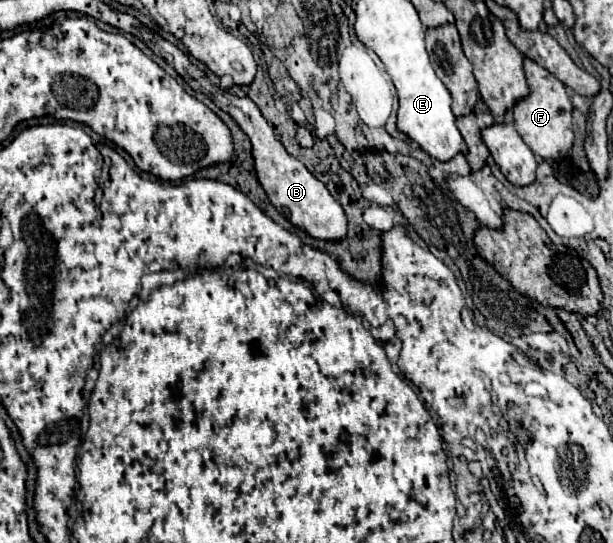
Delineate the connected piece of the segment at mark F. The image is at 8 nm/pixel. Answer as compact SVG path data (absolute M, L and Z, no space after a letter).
M524 60L524 72L528 80L530 94L514 106L514 124L522 140L530 146L530 150L540 156L542 160L562 160L568 156L574 144L574 130L572 130L572 102L566 86L546 72L542 66L534 64L532 60Z

